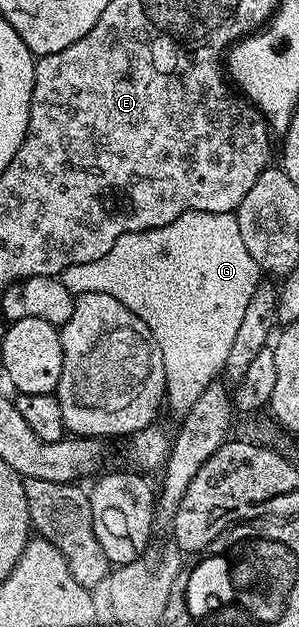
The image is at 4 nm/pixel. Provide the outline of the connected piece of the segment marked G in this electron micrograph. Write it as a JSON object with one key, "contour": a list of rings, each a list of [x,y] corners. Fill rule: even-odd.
{"contour":[[[188,210],[165,226],[132,230],[118,236],[114,248],[110,248],[106,256],[86,264],[67,266],[62,277],[72,295],[102,292],[114,296],[118,304],[126,304],[126,308],[130,308],[130,312],[150,328],[158,349],[162,351],[162,364],[166,368],[164,393],[167,409],[172,409],[176,416],[183,416],[194,408],[198,396],[202,396],[202,392],[221,375],[230,344],[234,344],[242,315],[250,304],[250,296],[254,296],[254,288],[262,280],[262,271],[242,241],[235,213]]]}

